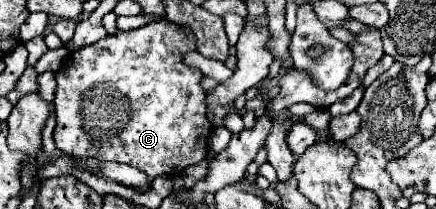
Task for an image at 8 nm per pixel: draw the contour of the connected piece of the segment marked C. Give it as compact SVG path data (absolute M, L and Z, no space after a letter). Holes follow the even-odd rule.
M158 20L130 32L118 32L98 40L98 46L84 46L70 54L56 76L54 142L62 154L76 158L96 158L126 162L144 170L150 180L158 174L174 176L190 164L208 158L208 136L212 124L206 116L204 90L200 86L202 72L184 64L184 54L196 50L196 36L190 28ZM92 84L116 84L128 100L132 100L132 120L120 136L108 140L88 140L84 124L80 124L80 92L88 92Z

